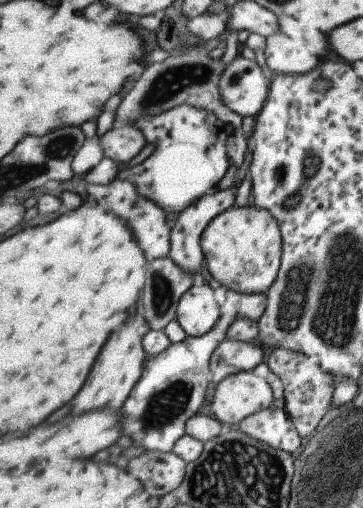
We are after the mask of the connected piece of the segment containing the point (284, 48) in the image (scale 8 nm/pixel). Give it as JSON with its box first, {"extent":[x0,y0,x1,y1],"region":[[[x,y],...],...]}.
{"extent":[265,33,316,74],"region":[[[284,33],[265,37],[265,63],[272,73],[302,74],[316,66],[316,56],[296,52]]]}

